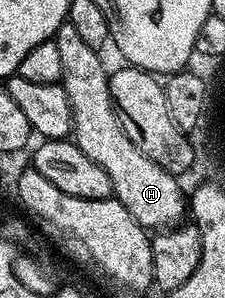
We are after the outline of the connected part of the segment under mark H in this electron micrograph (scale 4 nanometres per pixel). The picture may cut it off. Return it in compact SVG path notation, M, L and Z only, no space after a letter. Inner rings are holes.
M65 21L51 41L59 48L63 72L59 85L67 92L69 107L73 113L72 141L76 142L83 153L91 156L107 176L111 176L113 197L140 226L150 232L160 232L172 228L182 221L187 214L187 194L181 191L178 175L164 170L155 160L143 156L131 140L127 140L127 132L123 132L121 118L113 105L113 97L109 91L110 71L101 63L98 47L83 44L79 32L71 28Z

